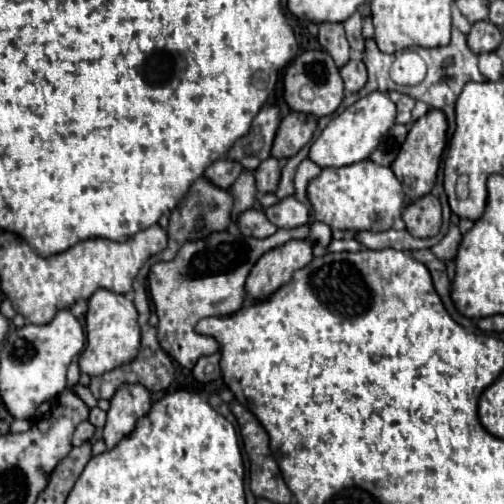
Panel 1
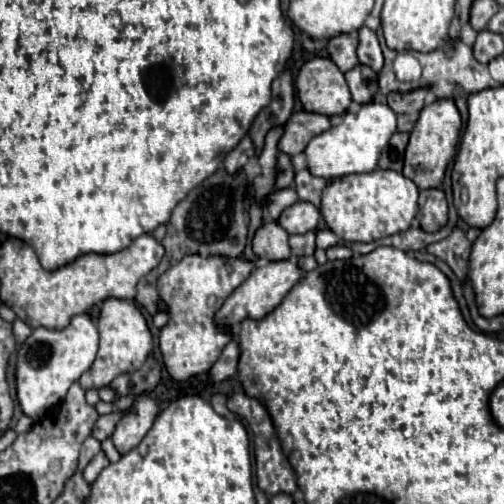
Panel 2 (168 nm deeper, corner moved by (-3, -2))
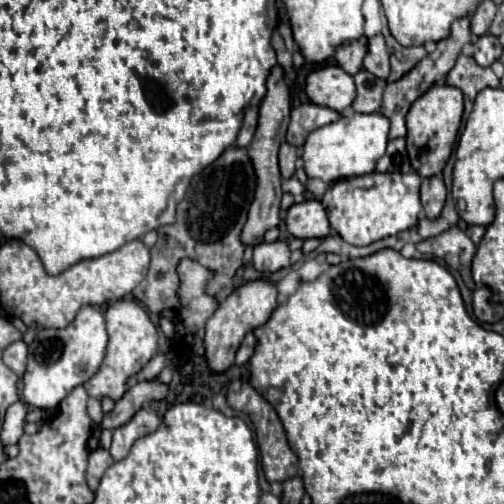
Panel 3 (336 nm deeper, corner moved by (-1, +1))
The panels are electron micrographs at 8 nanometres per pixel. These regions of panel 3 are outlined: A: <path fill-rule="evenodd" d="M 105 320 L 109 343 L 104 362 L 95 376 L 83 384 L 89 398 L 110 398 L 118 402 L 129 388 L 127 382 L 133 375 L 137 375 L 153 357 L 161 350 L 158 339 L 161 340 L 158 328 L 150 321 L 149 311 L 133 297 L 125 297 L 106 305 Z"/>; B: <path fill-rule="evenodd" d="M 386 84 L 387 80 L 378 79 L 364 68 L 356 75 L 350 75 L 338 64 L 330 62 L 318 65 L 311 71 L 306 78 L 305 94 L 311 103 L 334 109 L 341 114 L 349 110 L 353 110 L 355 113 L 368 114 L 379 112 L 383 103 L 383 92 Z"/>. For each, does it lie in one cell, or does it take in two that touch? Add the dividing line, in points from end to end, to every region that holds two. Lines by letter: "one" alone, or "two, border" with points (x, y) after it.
A: one
B: two, border (353, 75), (356, 93), (350, 105), (351, 109)

